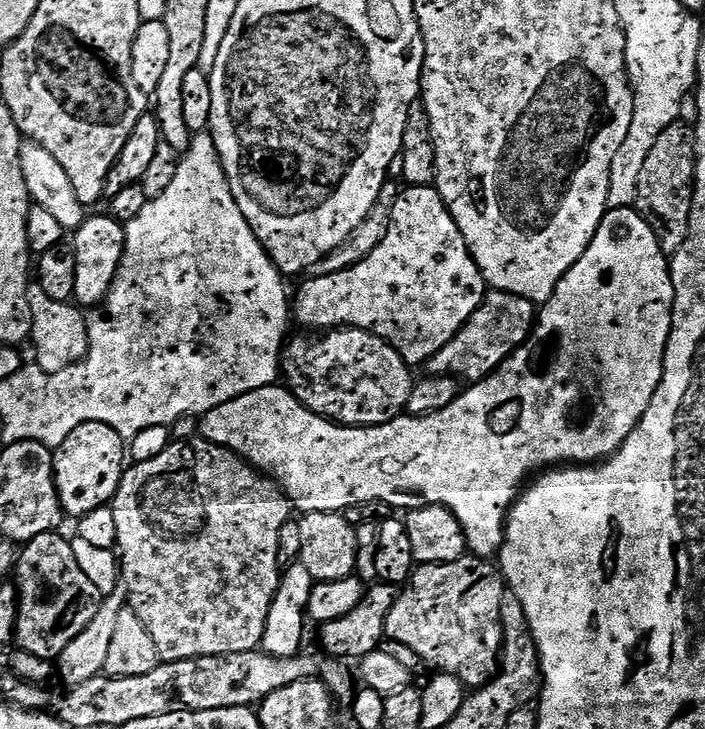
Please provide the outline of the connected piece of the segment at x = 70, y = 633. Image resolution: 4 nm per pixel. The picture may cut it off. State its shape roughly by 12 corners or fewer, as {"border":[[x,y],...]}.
{"border":[[59,531],[14,569],[16,643],[55,661],[102,595]]}

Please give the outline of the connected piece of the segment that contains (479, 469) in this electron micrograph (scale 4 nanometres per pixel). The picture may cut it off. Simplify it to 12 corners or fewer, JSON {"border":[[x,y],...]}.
{"border":[[613,208],[527,342],[425,416],[284,386],[198,432],[301,513],[454,514],[492,558],[533,474],[603,462],[664,373],[669,257]]}

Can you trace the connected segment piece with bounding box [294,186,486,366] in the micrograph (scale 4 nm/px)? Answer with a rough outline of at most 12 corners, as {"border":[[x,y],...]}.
{"border":[[434,186],[386,236],[309,275],[295,323],[361,328],[427,365],[478,310],[484,276]]}

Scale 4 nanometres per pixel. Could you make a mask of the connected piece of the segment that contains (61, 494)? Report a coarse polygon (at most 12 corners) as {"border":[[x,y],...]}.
{"border":[[80,424],[55,449],[52,473],[69,517],[111,505],[125,437]]}

